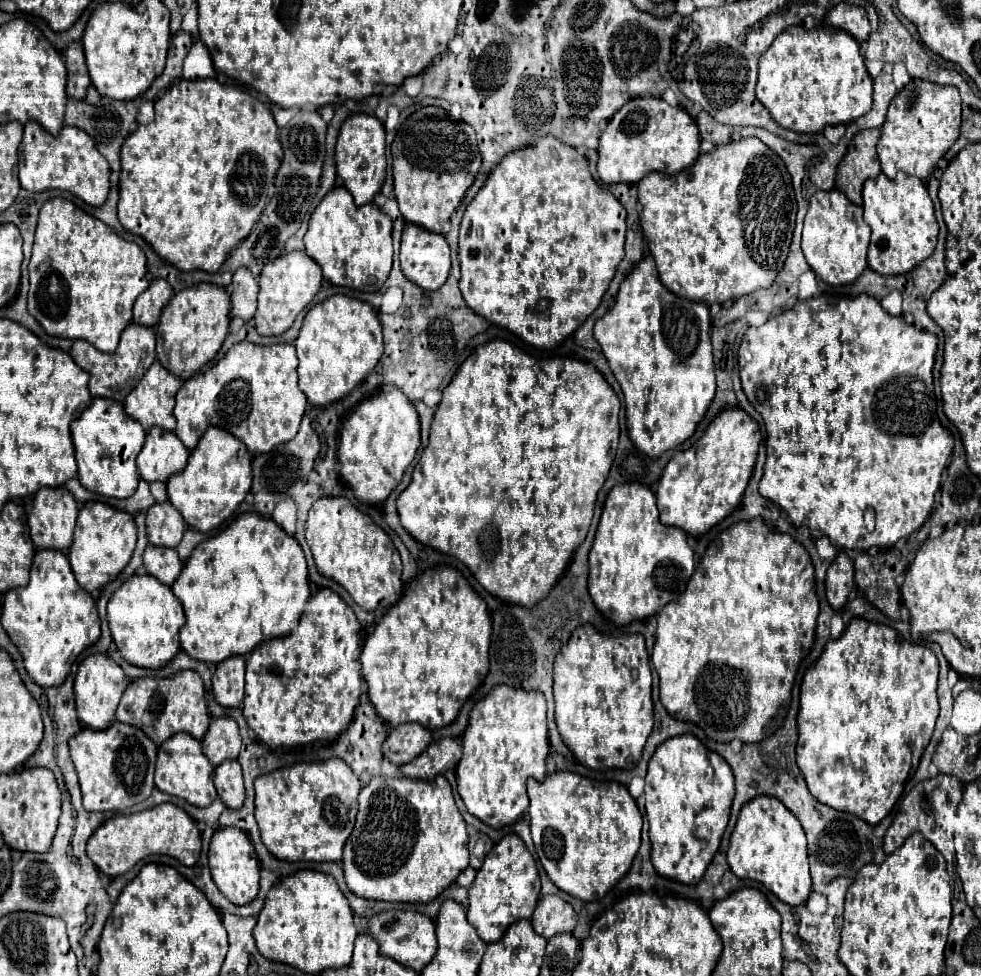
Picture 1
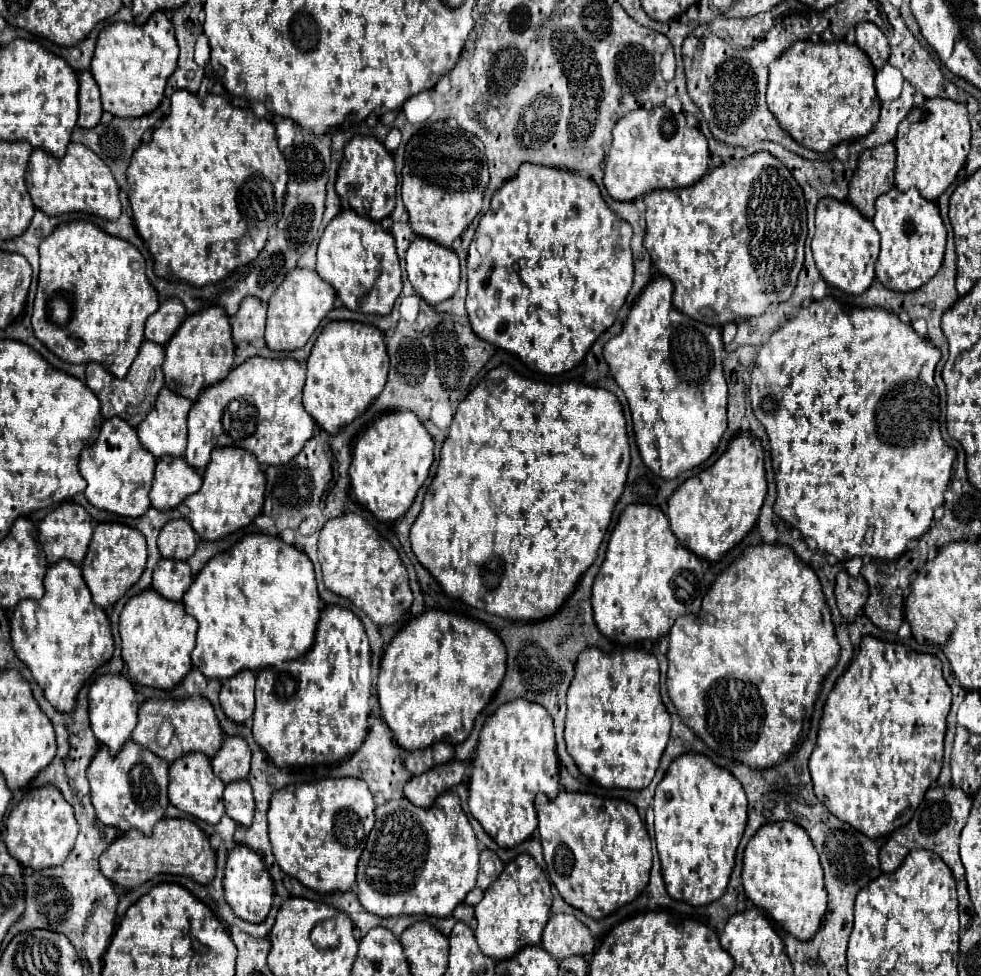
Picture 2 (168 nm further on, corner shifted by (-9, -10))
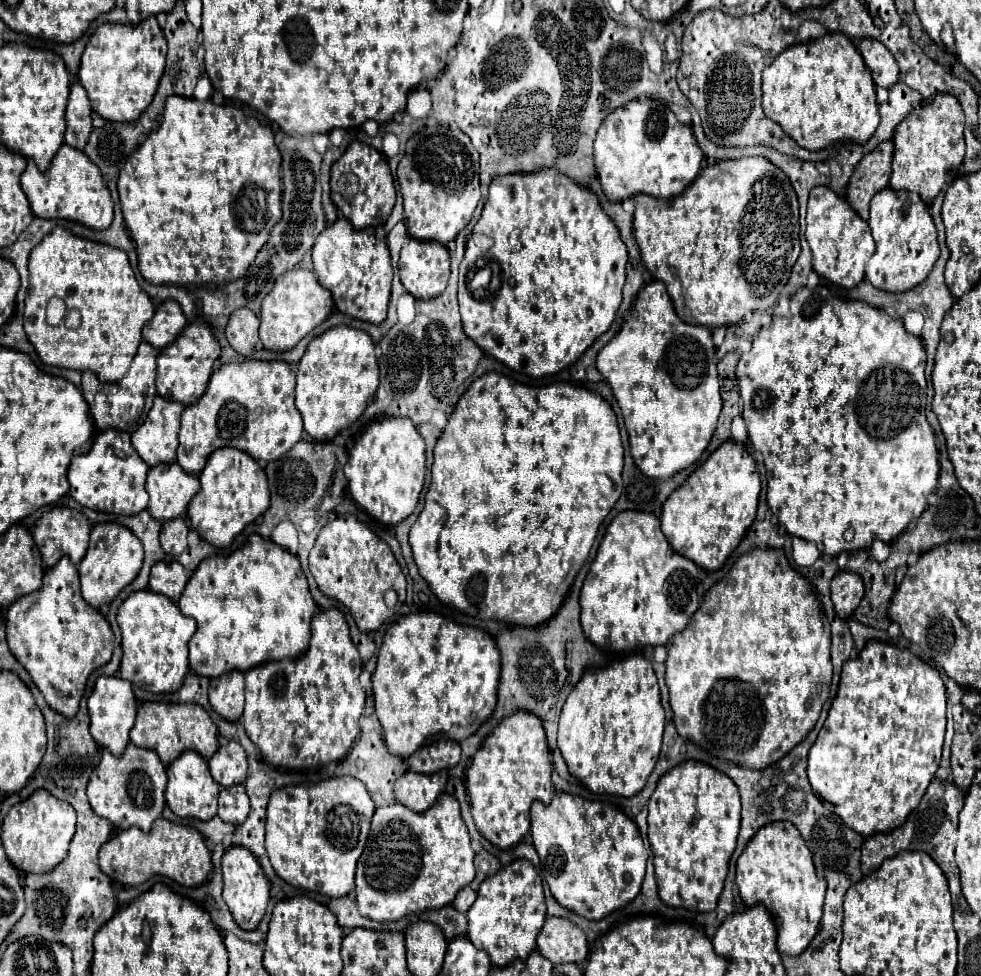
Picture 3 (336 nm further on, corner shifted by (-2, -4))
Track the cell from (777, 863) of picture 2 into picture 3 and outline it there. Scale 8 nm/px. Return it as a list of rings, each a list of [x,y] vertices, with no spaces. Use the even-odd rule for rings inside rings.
[[[774,821],[752,837],[738,859],[736,885],[748,907],[764,905],[772,913],[778,929],[778,951],[782,955],[800,955],[808,947],[822,919],[826,881],[818,877],[812,853],[792,823]]]

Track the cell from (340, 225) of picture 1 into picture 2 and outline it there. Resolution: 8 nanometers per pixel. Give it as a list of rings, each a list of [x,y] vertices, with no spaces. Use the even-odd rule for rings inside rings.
[[[343,209],[325,227],[317,247],[315,269],[323,281],[333,285],[341,303],[351,311],[387,315],[403,285],[393,235],[379,223],[355,215],[353,209]]]

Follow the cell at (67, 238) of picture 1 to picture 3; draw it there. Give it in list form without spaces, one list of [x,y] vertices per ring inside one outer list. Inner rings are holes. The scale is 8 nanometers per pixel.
[[[54,229],[36,249],[30,253],[30,287],[24,309],[24,331],[34,345],[38,357],[46,365],[90,371],[100,383],[118,383],[130,369],[130,361],[142,343],[142,327],[152,319],[154,305],[148,293],[138,285],[136,275],[128,263],[128,255],[122,249],[86,241],[74,237],[66,229]],[[52,297],[60,297],[66,303],[63,321],[52,327],[46,323],[46,303]]]

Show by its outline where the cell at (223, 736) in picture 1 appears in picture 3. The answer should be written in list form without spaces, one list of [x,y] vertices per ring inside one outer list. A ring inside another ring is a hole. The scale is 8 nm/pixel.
[[[224,741],[216,755],[208,759],[208,767],[214,781],[222,787],[244,783],[248,771],[246,753],[238,741]]]

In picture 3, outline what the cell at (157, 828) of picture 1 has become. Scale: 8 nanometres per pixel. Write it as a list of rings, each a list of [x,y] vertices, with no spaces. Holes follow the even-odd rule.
[[[162,817],[154,821],[150,833],[130,827],[128,831],[116,833],[100,849],[100,869],[122,885],[142,885],[152,875],[164,875],[178,881],[180,885],[198,887],[208,881],[212,867],[214,865],[206,841],[194,827],[178,825]]]

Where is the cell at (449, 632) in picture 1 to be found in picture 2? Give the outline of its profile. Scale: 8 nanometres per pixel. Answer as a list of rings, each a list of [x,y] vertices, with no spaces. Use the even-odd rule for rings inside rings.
[[[431,609],[409,621],[409,625],[403,627],[385,649],[377,677],[377,697],[381,713],[387,725],[391,727],[395,741],[403,749],[413,751],[437,741],[457,745],[463,739],[467,739],[467,735],[473,729],[475,717],[495,695],[505,675],[505,659],[507,653],[499,635],[487,625],[473,621],[465,615],[453,615],[441,609]]]

